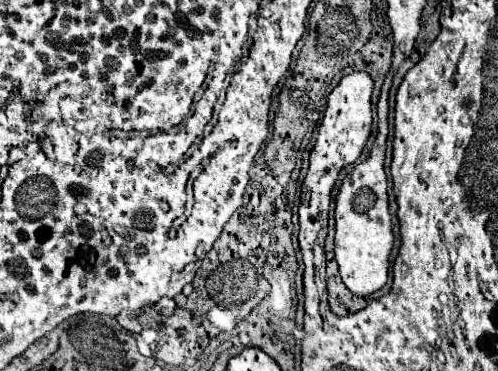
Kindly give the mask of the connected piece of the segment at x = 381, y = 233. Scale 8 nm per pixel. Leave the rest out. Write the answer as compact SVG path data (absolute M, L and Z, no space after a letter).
M384 126L382 132L378 132L376 144L372 150L374 156L368 156L366 160L366 164L370 164L372 168L362 170L362 164L356 164L350 176L346 176L346 180L342 182L342 188L336 196L334 260L338 262L344 284L356 296L370 296L388 282L390 254L394 248L394 232L392 232L392 216L390 216L390 204L388 204L388 180L384 172L386 138L388 138L388 126Z

